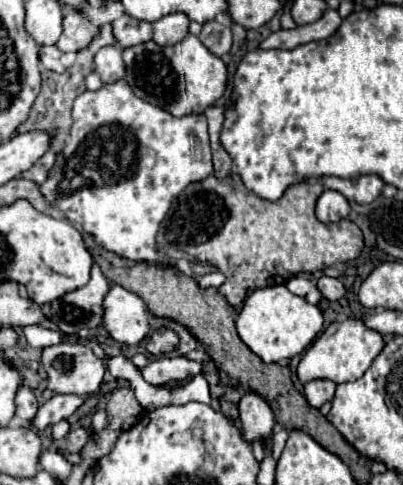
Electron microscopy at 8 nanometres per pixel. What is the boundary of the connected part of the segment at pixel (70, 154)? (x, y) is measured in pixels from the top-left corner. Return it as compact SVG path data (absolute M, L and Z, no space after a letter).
M125 79L103 85L99 91L85 91L75 99L73 125L67 145L57 157L49 177L41 185L53 209L59 209L77 229L91 233L107 251L133 261L151 261L171 265L155 251L155 235L159 223L167 215L173 199L193 181L203 181L213 173L211 149L207 135L207 119L203 113L189 117L173 117L157 105L141 101L127 85Z

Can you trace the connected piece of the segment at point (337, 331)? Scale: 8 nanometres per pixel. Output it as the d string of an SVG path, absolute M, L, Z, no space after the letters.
M345 319L341 323L331 323L321 337L315 339L315 343L307 349L303 359L297 365L297 379L301 383L313 381L313 379L329 379L333 383L345 383L359 379L371 365L371 361L381 353L385 347L383 337L377 331L367 329L357 319Z

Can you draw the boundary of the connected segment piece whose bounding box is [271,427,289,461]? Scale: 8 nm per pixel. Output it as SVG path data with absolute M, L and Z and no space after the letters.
M277 427L277 429L275 429L275 433L273 433L273 451L271 451L271 455L273 455L273 459L275 459L275 461L279 459L279 455L281 455L283 447L285 447L287 437L289 437L289 433L287 433L285 429L281 429L281 427Z

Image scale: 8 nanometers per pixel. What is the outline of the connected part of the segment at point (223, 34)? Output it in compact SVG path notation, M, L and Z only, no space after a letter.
M217 21L205 23L203 31L199 33L199 39L217 57L229 53L229 49L231 49L231 29L223 27Z

